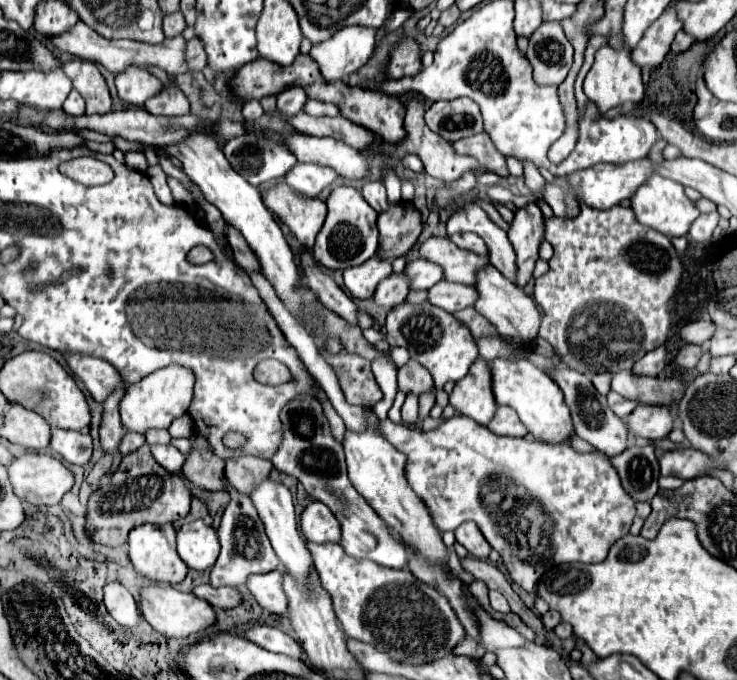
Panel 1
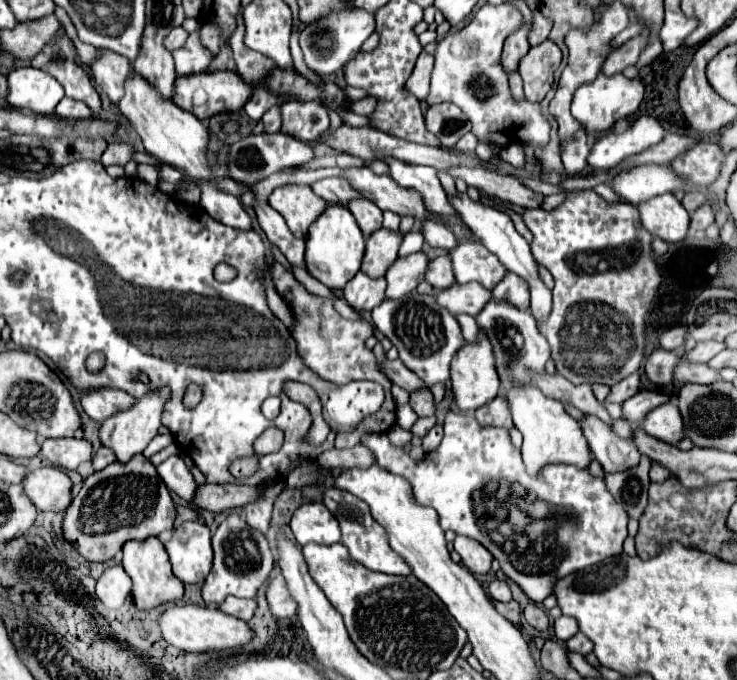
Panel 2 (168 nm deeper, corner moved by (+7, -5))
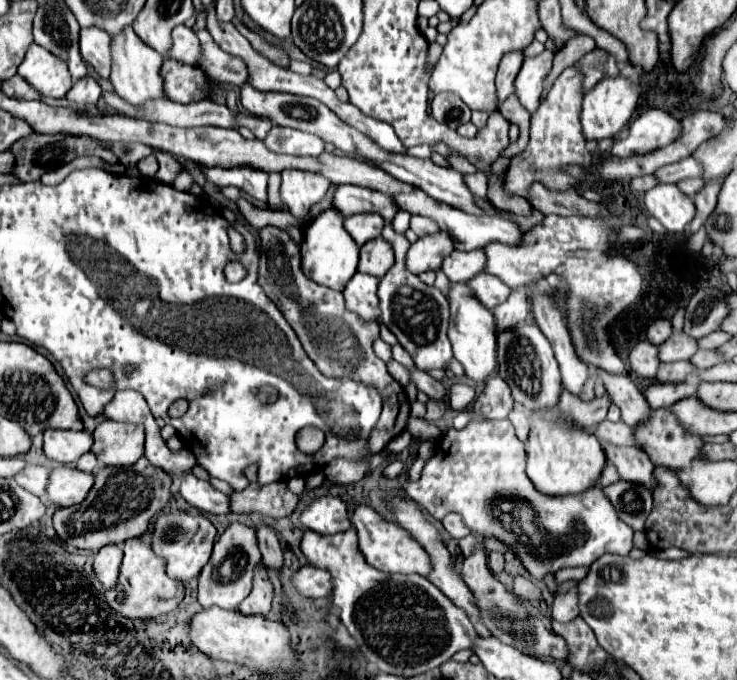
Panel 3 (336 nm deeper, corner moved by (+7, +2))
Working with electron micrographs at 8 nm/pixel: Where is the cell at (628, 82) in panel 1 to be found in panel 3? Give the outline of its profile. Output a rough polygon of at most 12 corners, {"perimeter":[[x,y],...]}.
{"perimeter":[[623,75],[583,95],[579,117],[591,141],[617,135],[639,87]]}

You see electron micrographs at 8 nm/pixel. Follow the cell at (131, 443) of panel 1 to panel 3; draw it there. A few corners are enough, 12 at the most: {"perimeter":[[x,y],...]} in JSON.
{"perimeter":[[89,451],[77,461],[77,469],[93,473],[97,457]]}

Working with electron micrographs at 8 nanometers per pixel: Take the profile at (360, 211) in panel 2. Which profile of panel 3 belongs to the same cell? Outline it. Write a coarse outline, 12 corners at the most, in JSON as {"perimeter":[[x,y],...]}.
{"perimeter":[[377,213],[345,219],[345,229],[361,247],[381,235],[385,221]]}

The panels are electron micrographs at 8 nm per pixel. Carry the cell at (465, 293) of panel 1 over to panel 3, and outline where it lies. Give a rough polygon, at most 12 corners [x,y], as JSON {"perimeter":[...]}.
{"perimeter":[[489,273],[467,281],[473,297],[487,309],[503,303],[511,293]]}

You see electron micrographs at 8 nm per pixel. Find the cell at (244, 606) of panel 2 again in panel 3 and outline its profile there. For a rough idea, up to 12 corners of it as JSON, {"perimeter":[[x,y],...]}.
{"perimeter":[[263,569],[255,573],[251,595],[239,605],[241,613],[267,615],[273,585]]}

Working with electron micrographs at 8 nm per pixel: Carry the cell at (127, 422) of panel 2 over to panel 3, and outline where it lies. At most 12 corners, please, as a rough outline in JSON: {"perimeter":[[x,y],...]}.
{"perimeter":[[101,421],[91,451],[103,465],[129,467],[145,431]]}

